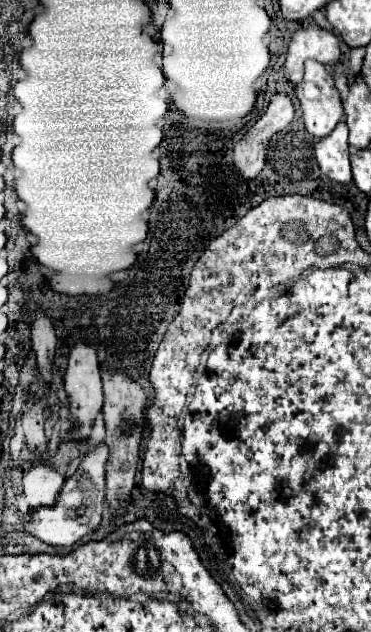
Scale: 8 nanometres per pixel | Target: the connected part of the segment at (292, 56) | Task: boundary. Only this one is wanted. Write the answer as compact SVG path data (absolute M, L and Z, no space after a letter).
M309 26L299 32L289 42L289 54L285 60L285 78L291 84L303 80L305 60L317 60L321 64L335 64L341 56L339 40L333 32L327 32L319 26Z

